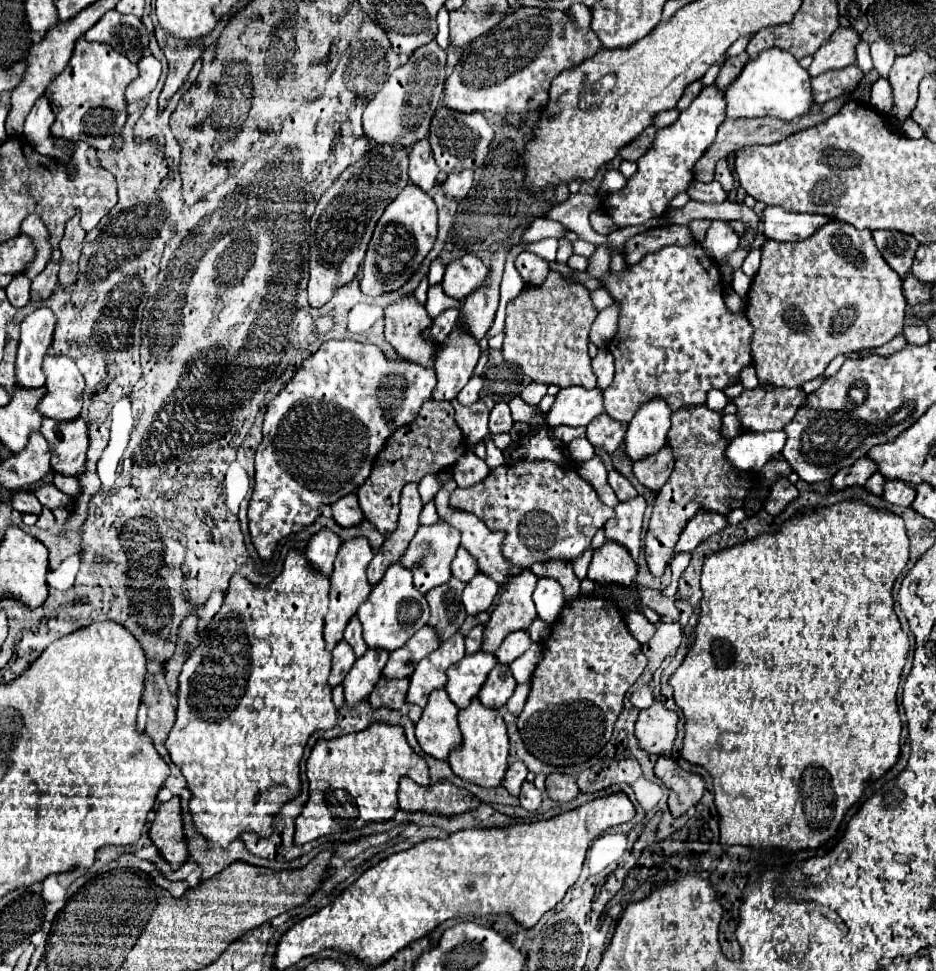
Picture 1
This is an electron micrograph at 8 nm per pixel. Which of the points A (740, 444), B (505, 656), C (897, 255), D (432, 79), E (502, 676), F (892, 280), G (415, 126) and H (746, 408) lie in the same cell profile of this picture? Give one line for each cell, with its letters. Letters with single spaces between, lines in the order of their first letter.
A
B
C
D G
E
F
H

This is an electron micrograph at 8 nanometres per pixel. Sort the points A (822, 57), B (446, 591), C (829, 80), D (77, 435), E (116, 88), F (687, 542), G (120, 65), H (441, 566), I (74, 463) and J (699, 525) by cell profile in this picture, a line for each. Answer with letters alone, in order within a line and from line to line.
A
B
C
D I
E G
F J
H

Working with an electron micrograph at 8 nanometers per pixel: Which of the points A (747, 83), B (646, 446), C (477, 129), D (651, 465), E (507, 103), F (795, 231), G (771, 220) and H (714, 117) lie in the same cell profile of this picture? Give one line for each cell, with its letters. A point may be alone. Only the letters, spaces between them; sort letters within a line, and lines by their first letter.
A
B
C
D
E
F G
H

